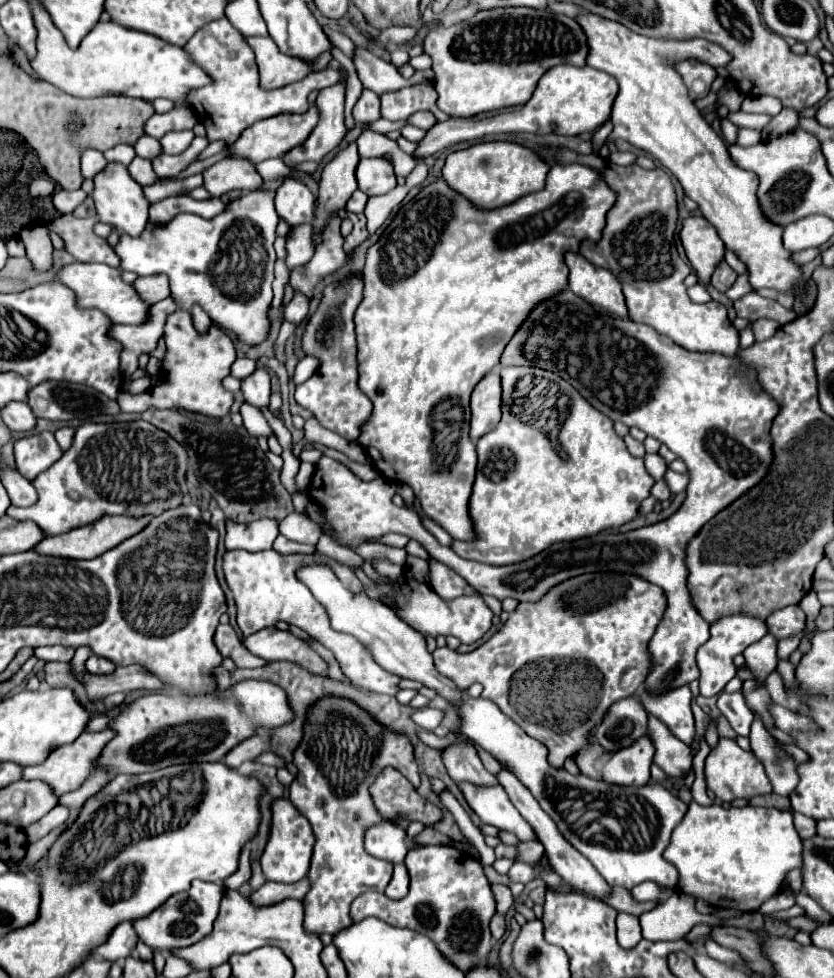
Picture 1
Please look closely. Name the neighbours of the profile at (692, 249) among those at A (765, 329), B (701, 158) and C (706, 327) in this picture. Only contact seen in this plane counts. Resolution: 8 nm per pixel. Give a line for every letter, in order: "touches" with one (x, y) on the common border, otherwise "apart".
A: apart
B: touches (715, 229)
C: touches (689, 265)

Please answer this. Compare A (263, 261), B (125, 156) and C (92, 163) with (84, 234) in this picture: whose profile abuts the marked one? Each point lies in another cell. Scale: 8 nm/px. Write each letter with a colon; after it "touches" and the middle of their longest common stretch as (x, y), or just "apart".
A: touches (118, 257)
B: apart
C: apart

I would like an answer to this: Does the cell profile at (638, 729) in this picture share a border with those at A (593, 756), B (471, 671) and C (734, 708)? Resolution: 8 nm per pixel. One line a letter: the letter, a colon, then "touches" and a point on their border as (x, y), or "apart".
A: touches (619, 748)
B: touches (611, 705)
C: apart

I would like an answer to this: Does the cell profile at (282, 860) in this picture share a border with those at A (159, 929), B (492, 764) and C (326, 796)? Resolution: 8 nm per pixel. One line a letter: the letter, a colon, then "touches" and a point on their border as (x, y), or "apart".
A: apart
B: apart
C: touches (311, 829)

